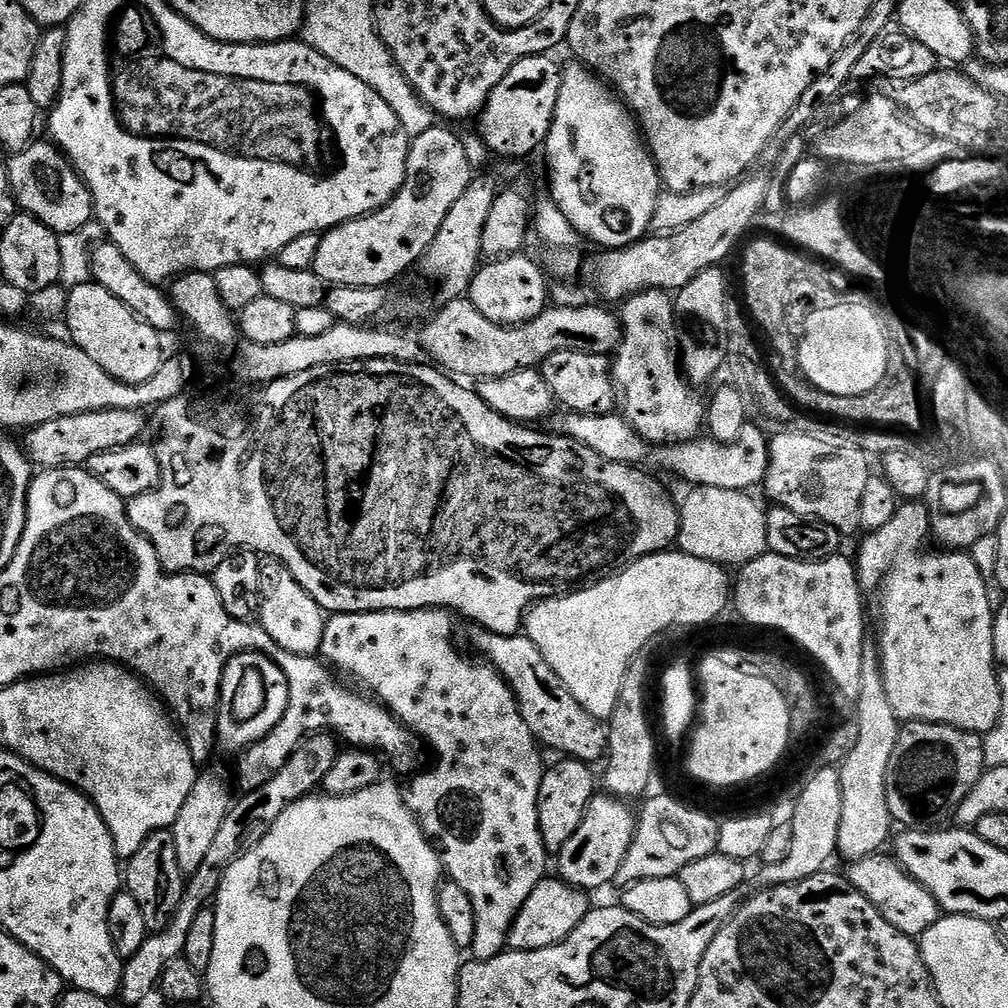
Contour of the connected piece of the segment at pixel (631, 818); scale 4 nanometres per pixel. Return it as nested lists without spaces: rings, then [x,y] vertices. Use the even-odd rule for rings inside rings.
[[[608,794],[593,796],[587,810],[584,811],[582,826],[574,830],[570,842],[566,842],[566,846],[562,846],[562,850],[558,853],[559,879],[581,890],[604,888],[615,881],[618,866],[622,866],[622,858],[626,858],[626,850],[630,850],[630,842],[636,833],[638,819],[637,813],[631,812],[624,804],[627,803],[623,799],[613,798]]]

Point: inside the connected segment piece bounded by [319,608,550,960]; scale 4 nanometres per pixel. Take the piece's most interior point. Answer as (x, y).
(478, 804)

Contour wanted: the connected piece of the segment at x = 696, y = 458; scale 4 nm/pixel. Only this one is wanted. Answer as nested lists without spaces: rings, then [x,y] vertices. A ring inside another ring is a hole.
[[[747,422],[742,426],[736,441],[723,444],[711,438],[684,440],[680,444],[666,444],[651,449],[652,460],[660,468],[681,476],[688,486],[714,486],[718,490],[738,490],[748,492],[752,487],[763,485],[766,470],[770,466],[768,449],[769,433],[764,433],[758,425]]]

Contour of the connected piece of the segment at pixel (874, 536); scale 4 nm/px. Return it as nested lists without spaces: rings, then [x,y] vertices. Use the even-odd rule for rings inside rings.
[[[904,502],[894,518],[882,526],[882,530],[874,530],[867,533],[860,544],[860,553],[854,556],[856,566],[856,577],[860,580],[860,587],[865,593],[871,594],[875,588],[884,591],[884,597],[880,600],[880,644],[878,643],[878,655],[880,658],[880,673],[882,682],[886,688],[886,698],[890,706],[894,706],[896,719],[901,722],[909,720],[925,720],[935,724],[949,724],[955,728],[961,728],[967,732],[986,734],[1000,717],[1002,710],[1002,694],[1000,693],[1000,678],[998,675],[998,665],[994,654],[994,626],[992,618],[994,615],[994,600],[988,597],[989,581],[984,579],[983,574],[978,570],[978,566],[973,562],[971,555],[964,550],[936,550],[940,552],[927,552],[930,545],[930,533],[932,523],[928,520],[928,506],[924,502]]]

